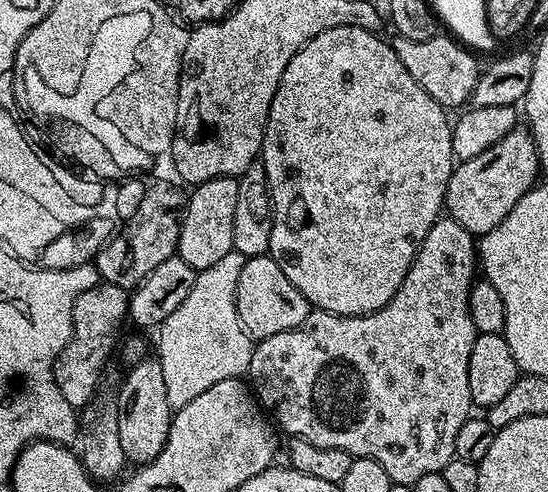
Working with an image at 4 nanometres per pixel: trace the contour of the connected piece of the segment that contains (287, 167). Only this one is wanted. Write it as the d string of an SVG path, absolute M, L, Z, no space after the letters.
M336 27L335 29L327 29L323 33L319 33L319 37L307 41L307 45L303 45L303 49L299 49L299 53L295 53L295 57L291 57L291 61L287 61L287 69L283 69L283 77L279 77L279 89L275 89L275 97L271 101L271 109L267 117L265 136L263 137L263 145L261 146L261 154L259 156L260 166L264 167L265 176L269 182L269 195L273 198L273 228L271 229L271 245L269 246L268 254L272 255L273 260L279 265L279 269L283 269L283 273L287 273L287 281L291 281L291 285L295 285L295 289L299 289L299 293L303 293L303 297L307 297L310 305L316 308L316 310L330 311L336 315L370 315L379 309L383 309L383 305L387 305L391 301L391 297L395 297L399 285L403 285L403 281L415 261L421 242L427 237L431 225L435 225L435 221L442 214L447 185L449 184L449 178L453 175L455 166L453 158L453 128L451 126L451 119L445 116L448 115L446 108L436 103L421 88L419 81L415 81L415 77L411 77L411 73L407 73L407 69L403 66L403 61L399 61L399 57L395 53L392 42L386 41L384 43L380 39L381 37L380 34L367 29Z

